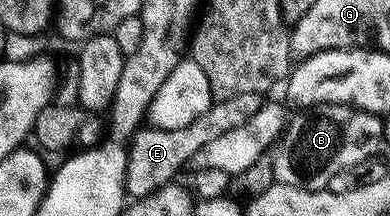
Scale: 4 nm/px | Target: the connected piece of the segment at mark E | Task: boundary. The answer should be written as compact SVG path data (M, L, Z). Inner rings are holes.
M260 93L235 95L231 99L214 100L213 106L207 111L203 111L203 115L199 115L199 119L195 119L195 123L187 123L187 127L178 129L142 127L138 129L127 147L129 158L125 172L126 194L130 198L140 199L170 184L176 178L173 176L184 165L188 166L194 155L203 147L207 147L207 143L211 143L211 139L223 135L223 131L231 131L231 127L246 125L255 115L255 111L259 111L262 103L263 97Z

